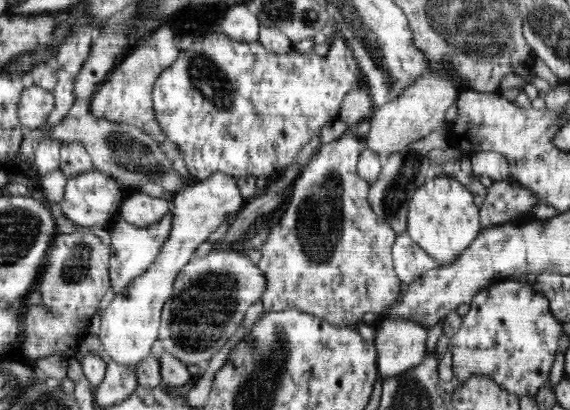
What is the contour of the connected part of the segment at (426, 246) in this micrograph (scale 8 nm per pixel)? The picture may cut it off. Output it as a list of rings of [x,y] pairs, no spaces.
[[[446,174],[431,175],[422,186],[413,192],[410,196],[407,214],[407,234],[422,250],[426,251],[428,256],[437,262],[438,267],[452,264],[472,244],[481,230],[479,208],[474,203],[474,195],[459,181],[456,181],[455,177]]]

